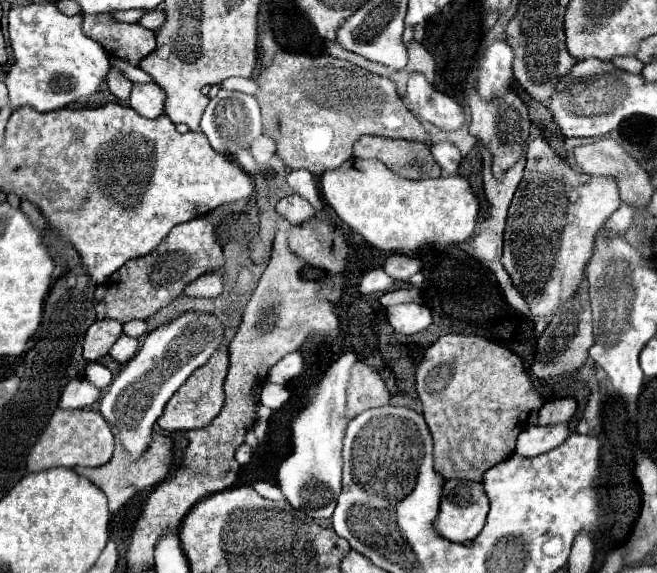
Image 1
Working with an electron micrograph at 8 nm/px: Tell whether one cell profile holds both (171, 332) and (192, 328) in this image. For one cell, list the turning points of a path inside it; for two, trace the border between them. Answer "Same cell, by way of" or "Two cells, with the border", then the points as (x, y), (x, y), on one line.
Same cell, by way of (189, 318)

